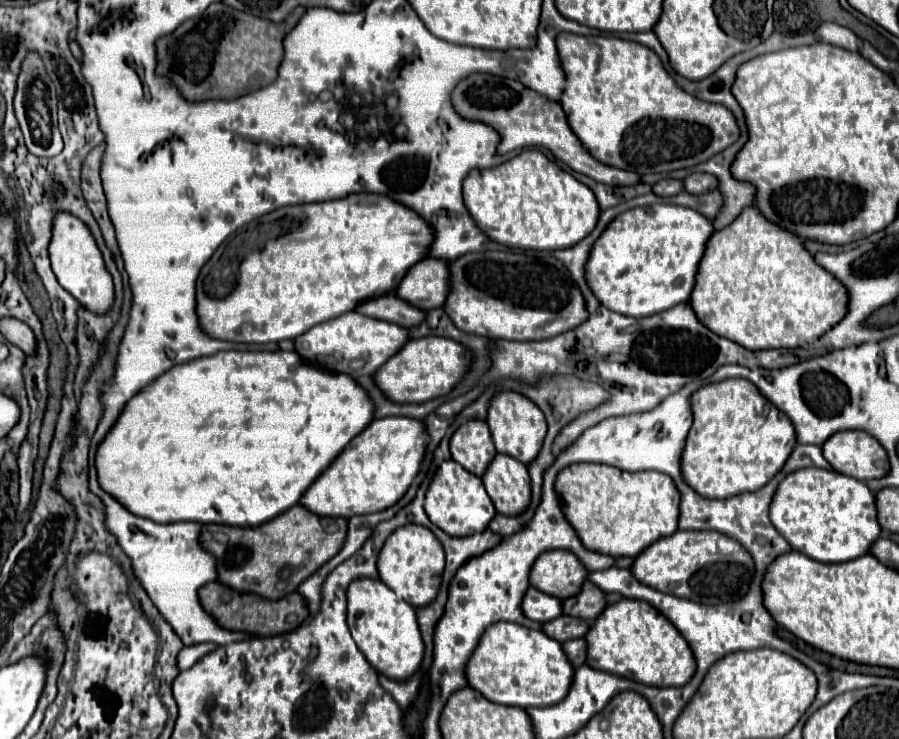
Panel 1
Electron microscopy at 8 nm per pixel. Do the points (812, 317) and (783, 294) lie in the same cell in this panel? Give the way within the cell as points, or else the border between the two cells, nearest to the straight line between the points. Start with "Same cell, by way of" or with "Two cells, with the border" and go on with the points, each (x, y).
Same cell, by way of (810, 299)

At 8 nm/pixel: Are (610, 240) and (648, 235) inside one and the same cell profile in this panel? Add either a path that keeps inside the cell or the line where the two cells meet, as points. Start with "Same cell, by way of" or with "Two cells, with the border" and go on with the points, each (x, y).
Same cell, by way of (638, 234)

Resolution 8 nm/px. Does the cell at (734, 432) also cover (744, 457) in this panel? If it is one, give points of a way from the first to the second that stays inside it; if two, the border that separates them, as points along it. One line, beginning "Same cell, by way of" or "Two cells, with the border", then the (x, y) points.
Same cell, by way of (728, 438), (735, 453)

